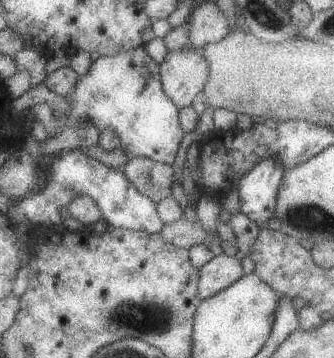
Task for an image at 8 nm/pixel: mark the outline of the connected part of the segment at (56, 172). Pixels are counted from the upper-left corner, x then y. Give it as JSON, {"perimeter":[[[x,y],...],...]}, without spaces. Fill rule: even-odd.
{"perimeter":[[[82,149],[61,150],[53,154],[51,172],[41,188],[17,201],[17,206],[26,213],[29,220],[46,228],[63,228],[59,216],[60,208],[69,208],[76,196],[90,196],[102,210],[104,220],[113,228],[128,228],[134,231],[161,233],[166,225],[159,210],[158,203],[133,184],[123,169],[105,166],[95,158],[89,158]]]}

